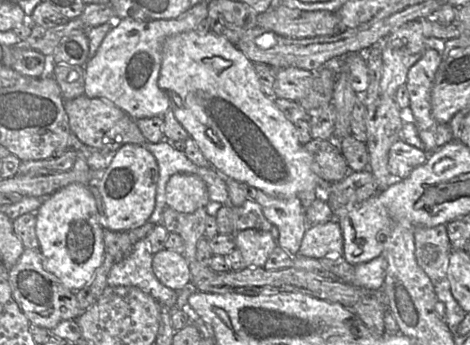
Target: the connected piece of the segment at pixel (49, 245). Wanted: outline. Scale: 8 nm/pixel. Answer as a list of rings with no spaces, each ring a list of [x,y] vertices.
[[[75,182],[57,190],[43,200],[35,215],[45,270],[55,275],[67,289],[79,291],[104,260],[104,228],[90,184]]]

